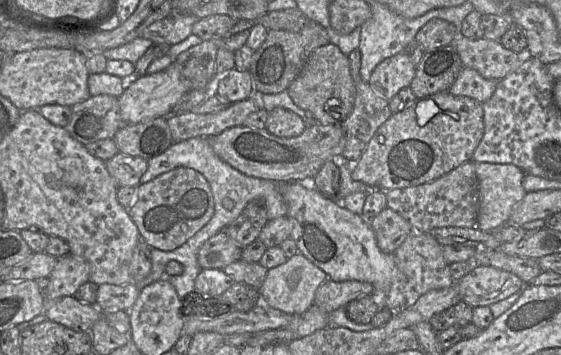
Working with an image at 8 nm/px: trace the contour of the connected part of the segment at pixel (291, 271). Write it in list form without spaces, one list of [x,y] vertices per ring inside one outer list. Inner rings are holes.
[[[301,253],[287,259],[284,264],[269,269],[265,281],[260,288],[262,303],[296,315],[307,311],[314,304],[314,297],[318,287],[327,281],[327,274]]]

